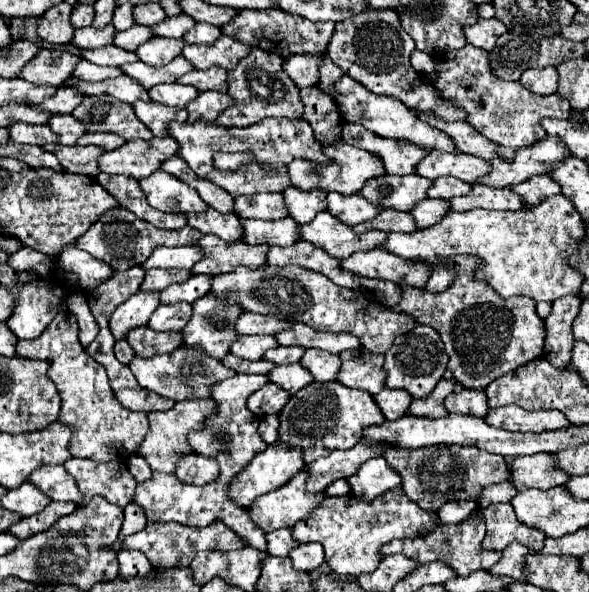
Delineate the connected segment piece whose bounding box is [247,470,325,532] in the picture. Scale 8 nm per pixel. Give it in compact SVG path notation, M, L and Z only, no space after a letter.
M301 470L281 488L259 496L253 502L253 508L247 508L253 522L265 532L273 532L279 528L291 528L299 520L307 520L325 500L325 490L309 492L307 480L309 472Z

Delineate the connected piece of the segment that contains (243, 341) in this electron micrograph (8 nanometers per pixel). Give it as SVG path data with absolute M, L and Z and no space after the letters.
M239 336L231 344L231 354L245 360L259 360L269 348L275 348L277 340L273 336Z

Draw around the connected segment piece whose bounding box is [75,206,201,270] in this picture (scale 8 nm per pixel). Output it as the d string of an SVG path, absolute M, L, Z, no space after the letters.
M117 206L117 208L103 212L103 216L97 222L93 222L91 228L83 236L77 238L75 246L89 252L97 260L109 264L113 270L125 270L125 268L141 266L157 246L187 246L187 244L195 244L199 238L201 238L201 232L197 232L189 226L185 226L181 230L161 230L161 228L155 228L153 224L137 218L127 208Z

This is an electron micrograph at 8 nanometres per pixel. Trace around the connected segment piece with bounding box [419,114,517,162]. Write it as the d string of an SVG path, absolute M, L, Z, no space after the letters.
M419 114L419 118L433 124L439 130L443 130L445 134L449 134L453 138L453 142L457 144L457 148L465 154L473 154L483 160L501 158L507 162L511 162L513 156L517 154L517 148L501 146L491 140L485 140L485 136L481 136L471 124L441 124L441 120L437 120L435 116L425 116L425 114Z

